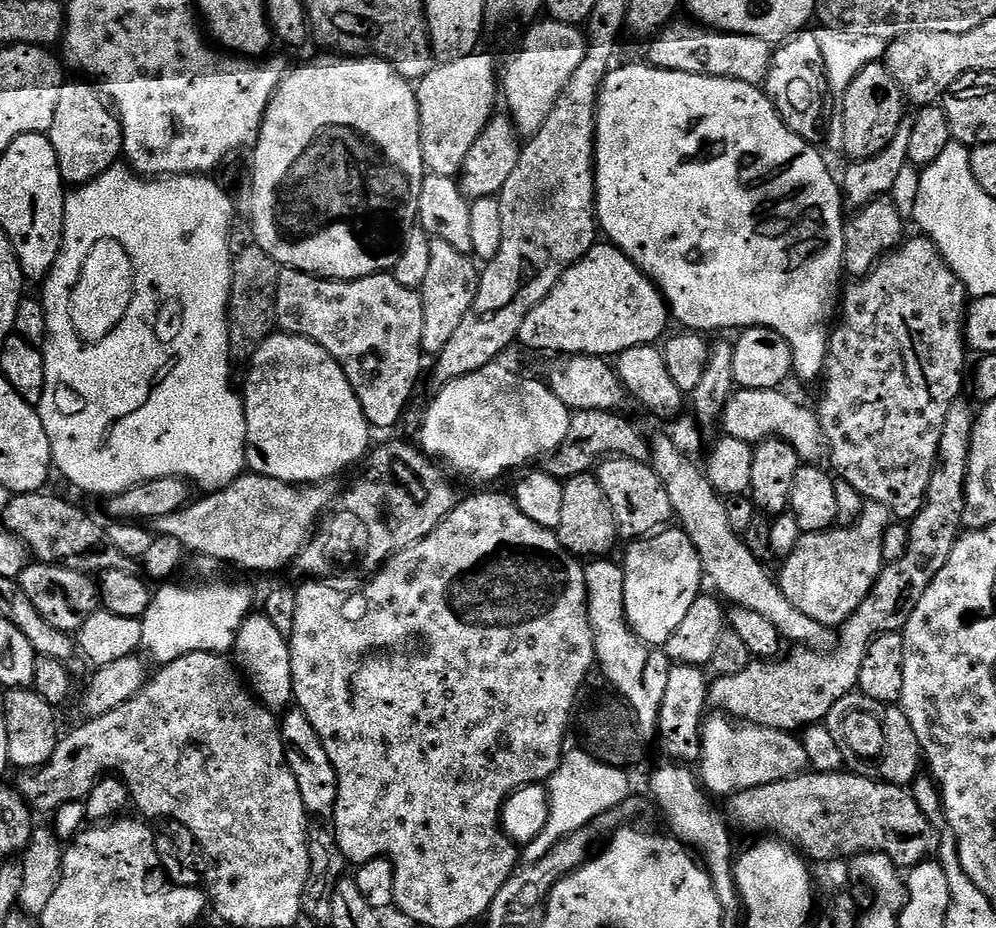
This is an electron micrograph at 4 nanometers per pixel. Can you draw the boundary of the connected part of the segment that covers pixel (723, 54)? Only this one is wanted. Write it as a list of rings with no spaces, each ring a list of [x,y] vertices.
[[[673,22],[663,28],[657,36],[647,41],[647,63],[654,68],[681,72],[682,74],[698,74],[710,78],[726,78],[757,86],[763,85],[772,69],[773,45],[762,38],[754,38],[746,34],[718,32],[704,27],[699,22],[680,24]]]

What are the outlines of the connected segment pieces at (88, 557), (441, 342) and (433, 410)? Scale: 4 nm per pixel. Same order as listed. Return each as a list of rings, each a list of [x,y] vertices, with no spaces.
[[[48,490],[13,495],[4,512],[3,527],[18,537],[39,563],[57,564],[66,570],[95,577],[106,570],[129,570],[130,561],[110,542],[107,527],[87,516],[76,504],[51,496]]]
[[[433,239],[430,246],[430,270],[426,274],[423,288],[419,289],[420,299],[424,302],[422,346],[425,353],[438,354],[446,346],[446,342],[450,342],[462,323],[462,318],[466,318],[470,306],[474,306],[480,274],[477,261],[469,253],[459,252],[449,243]]]
[[[504,362],[487,364],[482,370],[474,370],[474,374],[466,374],[443,385],[439,391],[433,398],[432,405],[424,412],[424,421],[420,424],[419,447],[433,460],[443,462],[449,469],[452,467],[462,479],[480,484],[476,486],[491,485],[488,484],[491,480],[496,480],[531,460],[547,458],[568,441],[573,413],[562,402],[562,398],[548,389],[543,379],[531,380],[528,376],[519,376],[518,373],[511,372]]]

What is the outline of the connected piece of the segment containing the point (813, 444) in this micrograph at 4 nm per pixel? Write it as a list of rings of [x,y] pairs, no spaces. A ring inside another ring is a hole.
[[[740,388],[733,391],[724,408],[722,417],[722,432],[725,436],[733,436],[746,441],[753,446],[762,440],[787,440],[798,453],[801,461],[812,462],[816,455],[822,452],[822,437],[820,435],[820,417],[815,411],[795,404],[784,390],[754,390]]]

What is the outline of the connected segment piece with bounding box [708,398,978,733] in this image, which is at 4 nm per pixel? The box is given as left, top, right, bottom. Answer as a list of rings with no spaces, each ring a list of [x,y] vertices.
[[[955,400],[950,410],[946,410],[946,422],[942,426],[942,438],[938,438],[938,454],[930,474],[930,486],[926,486],[924,505],[908,524],[908,552],[902,554],[898,562],[885,563],[881,568],[870,594],[840,626],[840,637],[835,637],[834,647],[824,651],[796,646],[788,657],[756,658],[738,674],[716,676],[708,685],[708,702],[713,709],[744,722],[795,733],[827,721],[830,710],[834,710],[834,702],[846,698],[859,687],[858,675],[872,638],[903,631],[926,592],[926,586],[938,578],[938,570],[946,566],[950,550],[954,550],[962,535],[966,470],[978,415],[977,409],[972,409],[973,401],[969,400]]]

